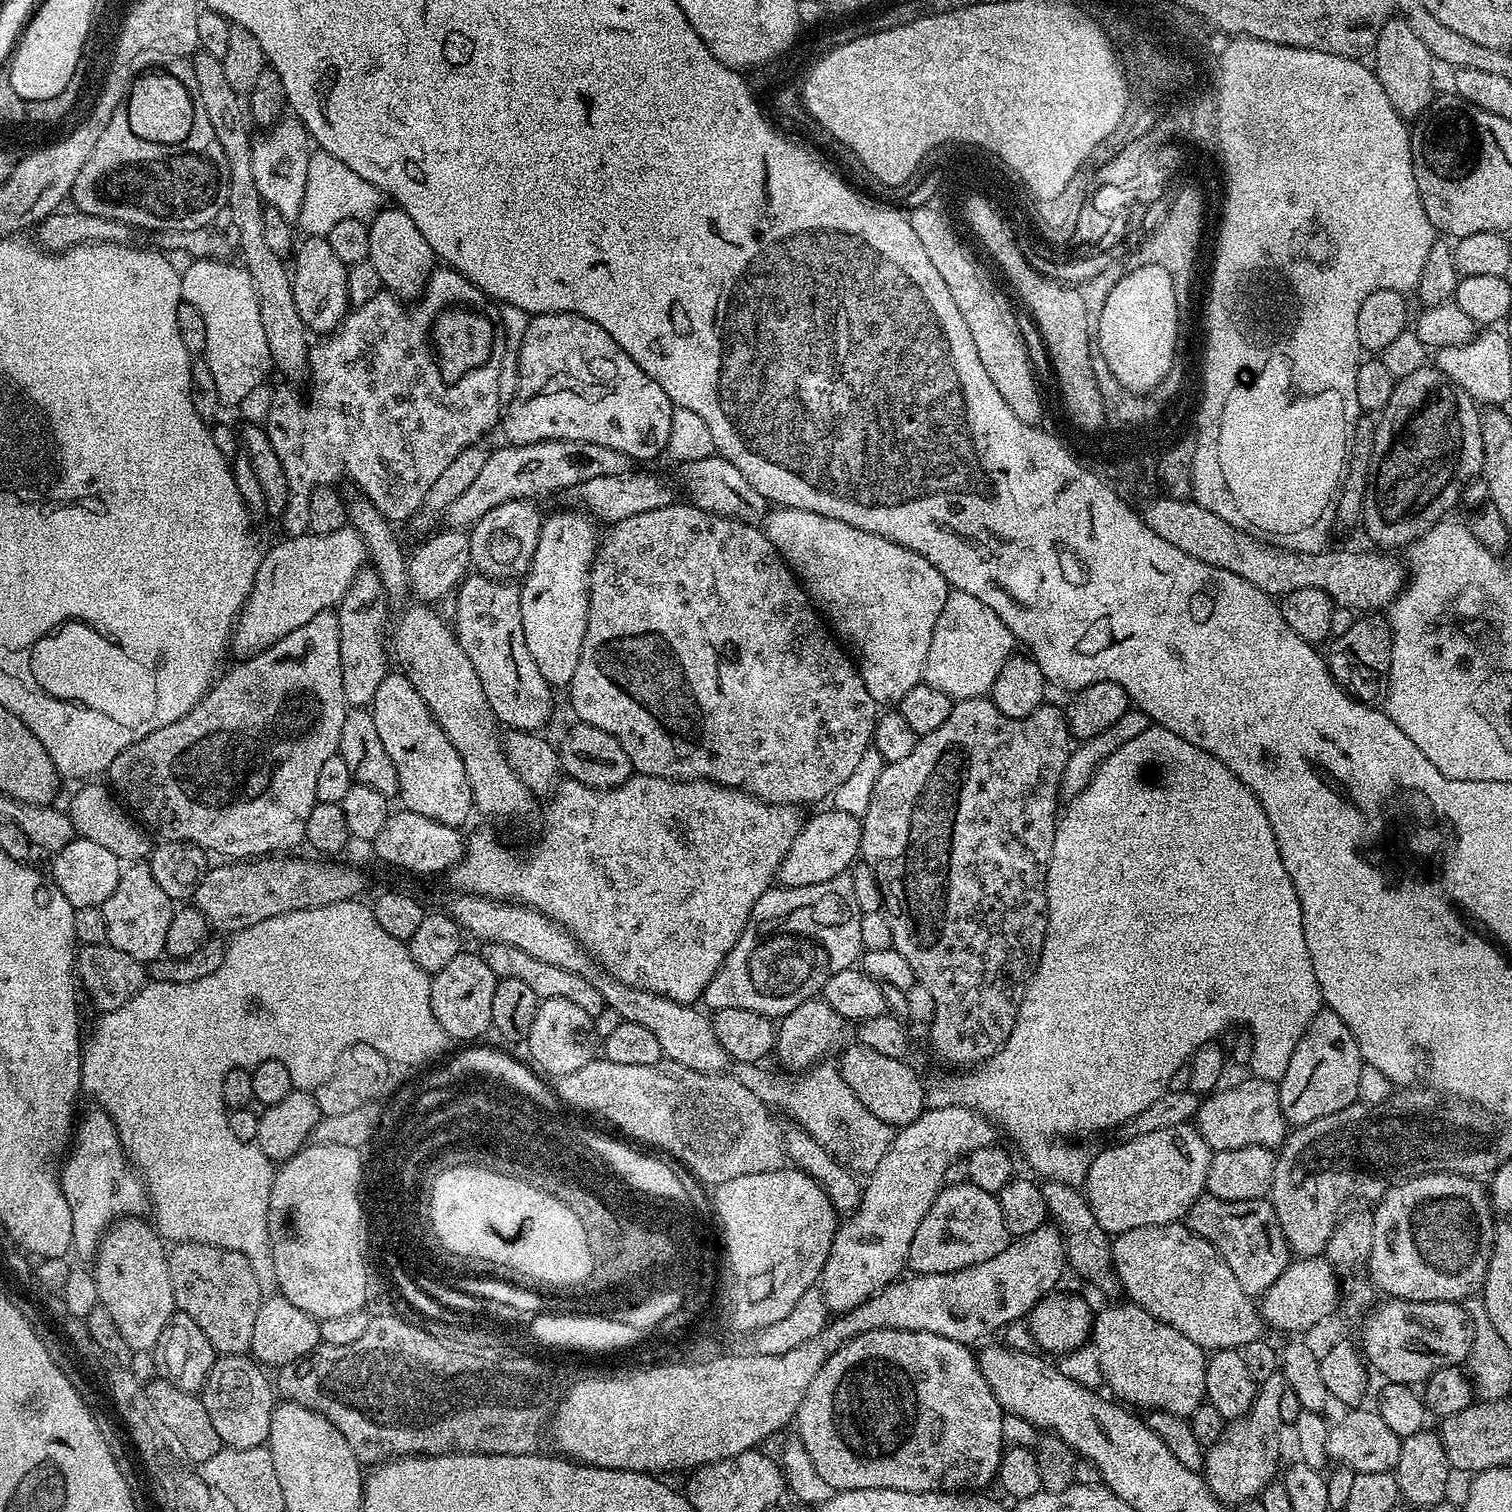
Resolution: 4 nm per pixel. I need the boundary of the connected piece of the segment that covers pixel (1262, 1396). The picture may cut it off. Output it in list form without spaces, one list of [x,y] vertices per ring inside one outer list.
[[[1278,1371],[1270,1374],[1266,1382],[1258,1385],[1256,1403],[1252,1405],[1252,1409],[1246,1415],[1231,1421],[1225,1427],[1220,1440],[1204,1452],[1202,1469],[1204,1483],[1221,1504],[1237,1506],[1247,1500],[1255,1500],[1266,1485],[1277,1479],[1278,1469],[1281,1467],[1280,1431],[1282,1431],[1280,1422],[1282,1414],[1278,1409],[1285,1390],[1284,1373]]]

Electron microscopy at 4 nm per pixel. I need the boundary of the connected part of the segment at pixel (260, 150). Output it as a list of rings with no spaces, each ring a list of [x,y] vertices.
[[[292,114],[285,115],[260,134],[251,141],[254,185],[267,207],[278,210],[278,214],[289,222],[296,222],[306,193],[309,134],[304,124]]]

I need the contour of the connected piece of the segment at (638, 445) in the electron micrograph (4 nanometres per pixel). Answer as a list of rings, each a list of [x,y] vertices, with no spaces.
[[[541,312],[529,319],[526,338],[522,338],[522,350],[520,351],[520,390],[513,400],[507,401],[506,411],[502,416],[502,428],[504,424],[504,432],[508,435],[507,443],[509,445],[533,444],[534,442],[542,442],[543,440],[566,440],[574,438],[578,442],[590,442],[591,444],[599,444],[600,446],[606,446],[608,444],[610,450],[629,453],[633,461],[640,462],[640,460],[652,460],[659,452],[663,453],[667,449],[673,407],[672,399],[668,397],[666,390],[658,387],[657,383],[651,380],[625,354],[622,346],[618,346],[618,342],[614,342],[614,338],[610,338],[610,334],[600,331],[597,324],[590,322],[590,318],[582,318],[573,312],[561,312],[559,314]]]

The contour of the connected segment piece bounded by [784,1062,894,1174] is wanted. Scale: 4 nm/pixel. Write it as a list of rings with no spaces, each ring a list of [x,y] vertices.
[[[815,1065],[798,1077],[784,1092],[794,1122],[823,1147],[825,1152],[846,1163],[853,1171],[871,1173],[882,1160],[894,1137],[891,1125],[882,1123],[858,1100],[835,1065]]]

